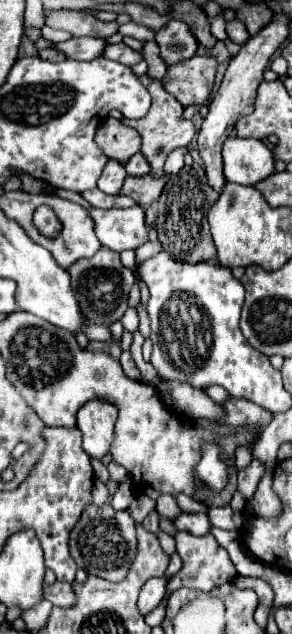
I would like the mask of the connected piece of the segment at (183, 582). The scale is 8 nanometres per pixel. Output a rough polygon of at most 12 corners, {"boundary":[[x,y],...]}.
{"boundary":[[177,532],[183,568],[169,580],[177,588],[231,582],[237,574],[227,550],[211,534]]}

